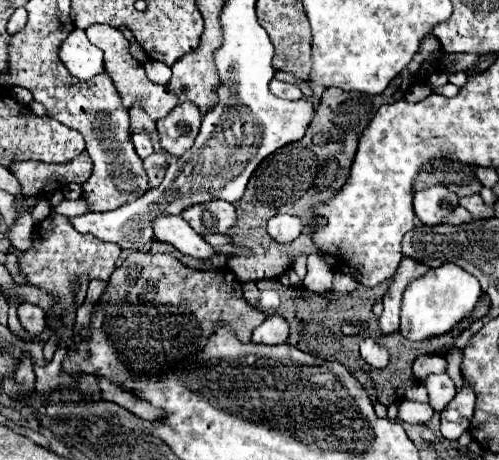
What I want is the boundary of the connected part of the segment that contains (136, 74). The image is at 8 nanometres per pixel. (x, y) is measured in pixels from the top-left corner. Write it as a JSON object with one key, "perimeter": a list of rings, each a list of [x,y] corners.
{"perimeter":[[[93,24],[85,32],[87,32],[87,38],[91,40],[91,44],[95,44],[97,48],[103,50],[105,70],[113,78],[113,84],[115,84],[117,94],[121,96],[121,102],[123,102],[125,108],[131,108],[135,102],[141,102],[141,108],[149,114],[151,120],[159,120],[159,118],[167,116],[173,110],[173,106],[177,104],[177,94],[171,92],[167,86],[155,84],[147,78],[145,70],[143,70],[143,64],[137,62],[133,56],[129,56],[129,50],[127,50],[129,40],[117,28],[109,26],[109,24]]]}

